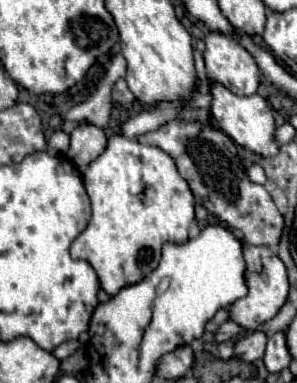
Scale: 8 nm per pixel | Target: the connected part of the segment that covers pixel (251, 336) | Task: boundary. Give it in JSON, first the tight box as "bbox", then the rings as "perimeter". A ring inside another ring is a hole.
{"bbox":[234,331,266,361],"perimeter":[[[254,331],[254,333],[246,333],[242,339],[236,341],[234,345],[234,355],[242,361],[256,361],[262,359],[264,355],[264,347],[266,347],[266,335],[262,331]]]}

